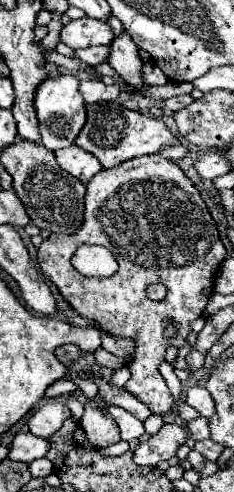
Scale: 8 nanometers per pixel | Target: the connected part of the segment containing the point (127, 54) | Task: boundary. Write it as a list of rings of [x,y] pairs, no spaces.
[[[123,30],[109,46],[109,60],[107,60],[123,78],[129,86],[141,88],[145,86],[141,82],[141,58],[139,58],[139,48],[131,40],[131,36]]]

